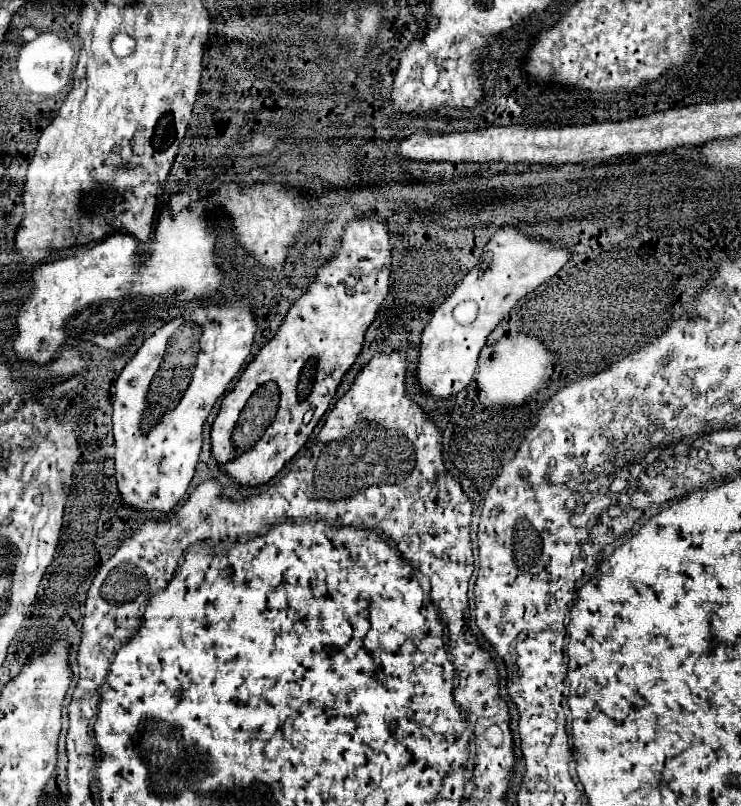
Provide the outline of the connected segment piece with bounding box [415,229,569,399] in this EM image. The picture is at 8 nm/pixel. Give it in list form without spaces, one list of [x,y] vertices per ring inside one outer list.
[[[497,229],[487,243],[479,263],[463,277],[457,289],[435,309],[421,333],[421,353],[417,363],[417,385],[433,399],[449,399],[463,391],[475,373],[479,351],[491,331],[507,317],[521,297],[553,277],[569,259],[561,245],[533,241],[515,229]]]

